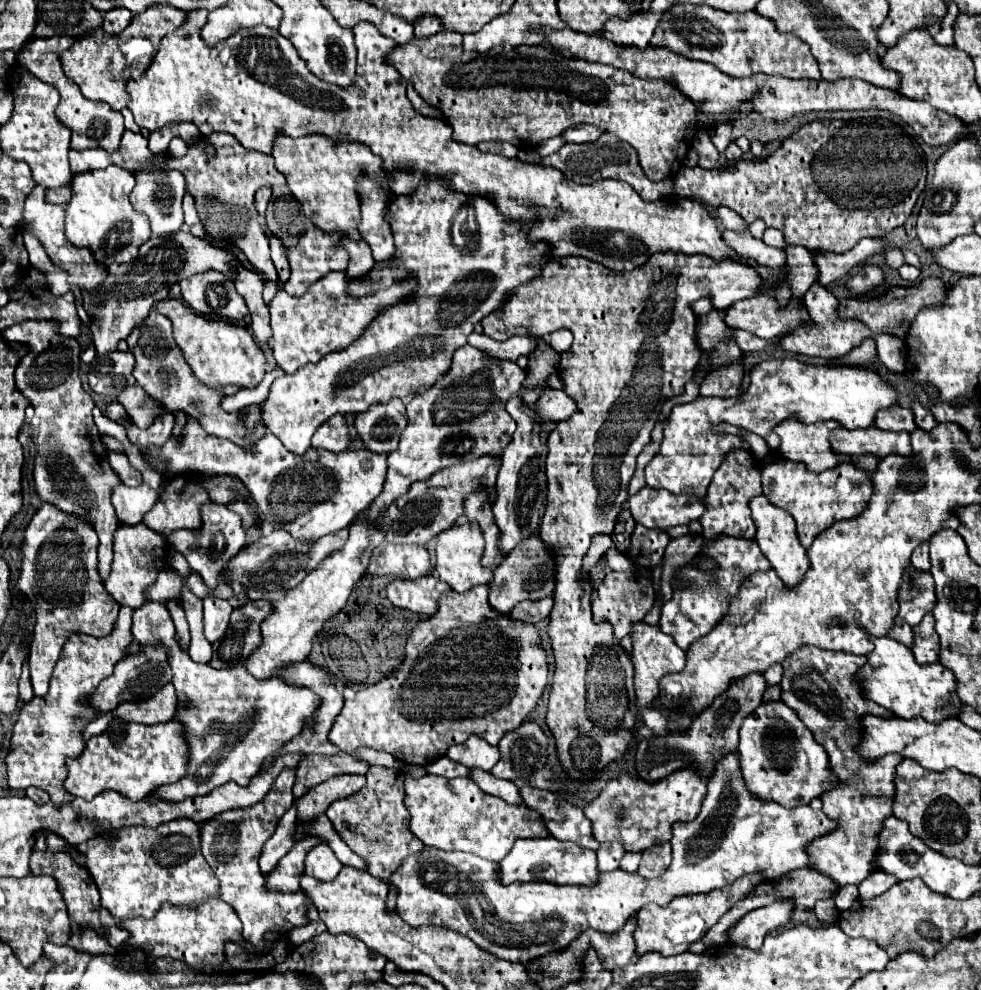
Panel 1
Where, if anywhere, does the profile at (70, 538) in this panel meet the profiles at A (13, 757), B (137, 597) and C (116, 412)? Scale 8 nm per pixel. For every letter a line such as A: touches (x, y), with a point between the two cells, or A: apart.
A: touches (68, 639)
B: touches (111, 595)
C: apart

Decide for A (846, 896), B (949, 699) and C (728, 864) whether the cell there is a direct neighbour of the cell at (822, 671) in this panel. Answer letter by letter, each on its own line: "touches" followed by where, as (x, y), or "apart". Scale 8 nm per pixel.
A: touches (848, 884)
B: touches (861, 690)
C: touches (820, 835)

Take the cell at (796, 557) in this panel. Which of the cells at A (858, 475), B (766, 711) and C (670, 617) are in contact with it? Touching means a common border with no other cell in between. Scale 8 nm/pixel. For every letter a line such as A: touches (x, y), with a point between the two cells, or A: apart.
A: touches (789, 515)
B: apart
C: touches (763, 552)

